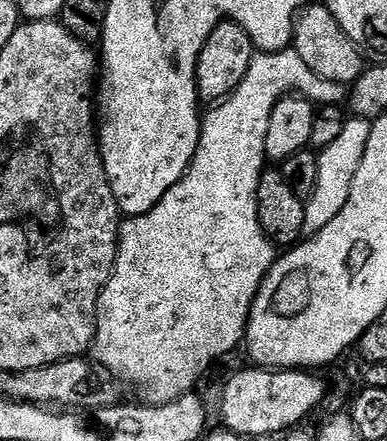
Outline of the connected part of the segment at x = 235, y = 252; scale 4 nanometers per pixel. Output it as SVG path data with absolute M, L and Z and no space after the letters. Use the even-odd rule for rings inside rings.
M293 47L284 49L282 52L263 52L255 55L250 64L248 74L244 74L244 82L236 86L236 90L231 96L227 96L210 113L205 113L204 123L201 125L202 133L196 154L192 158L190 168L178 179L176 186L160 198L160 202L148 214L143 216L132 216L123 219L120 224L118 234L118 257L114 263L114 273L108 278L106 288L98 299L98 334L96 337L96 352L98 348L97 363L103 364L105 368L113 372L119 381L135 384L138 388L143 388L147 392L149 403L166 404L169 400L175 400L181 396L191 395L198 384L198 379L221 358L226 352L226 344L234 348L243 343L246 339L246 324L250 321L250 307L260 290L262 280L270 273L270 268L276 259L275 245L264 234L264 230L258 221L258 180L262 177L266 158L266 139L268 138L268 122L272 118L272 110L278 101L291 95L297 94L302 98L312 98L313 103L318 106L342 106L348 100L347 85L328 82L320 78L300 58L300 54L295 52ZM218 308L226 308L226 336L222 333L222 320L218 317Z

